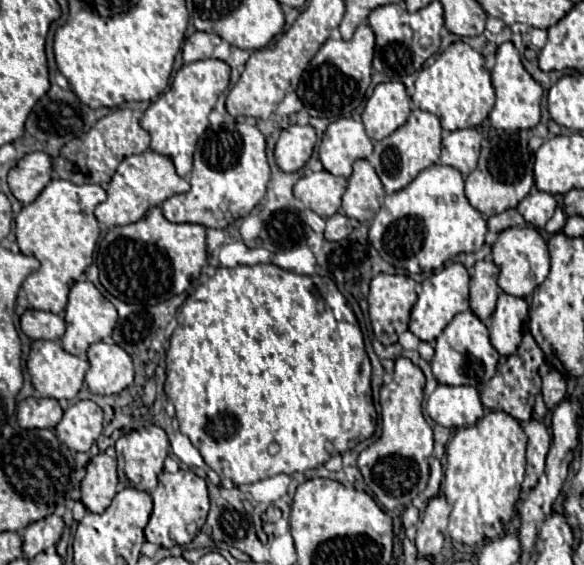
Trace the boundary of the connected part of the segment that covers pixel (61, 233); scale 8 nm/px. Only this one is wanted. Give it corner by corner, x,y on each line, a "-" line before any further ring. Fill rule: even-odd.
52,179
34,203
22,207
16,217
16,241
24,255
34,255
40,261
40,269
28,275
22,285
34,309
64,315
70,287
92,263
100,237
94,209
102,201
106,201
106,191
100,185
74,185
64,179

